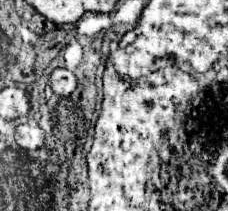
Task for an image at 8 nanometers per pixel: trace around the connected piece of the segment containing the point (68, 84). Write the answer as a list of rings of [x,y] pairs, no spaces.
[[[54,69],[50,75],[50,87],[54,93],[68,97],[76,89],[76,77],[68,69]]]

